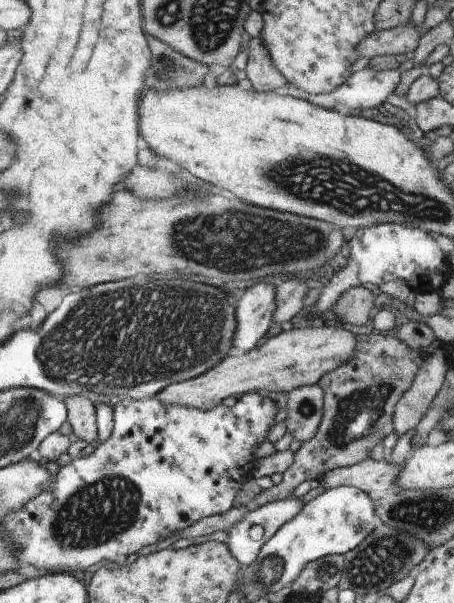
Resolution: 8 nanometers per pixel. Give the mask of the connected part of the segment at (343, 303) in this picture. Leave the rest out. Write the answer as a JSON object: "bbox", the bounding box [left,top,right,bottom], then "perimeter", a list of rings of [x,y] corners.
{"bbox":[334,286,380,326],"perimeter":[[[357,286],[342,294],[334,304],[334,314],[344,322],[363,326],[371,320],[373,312],[380,304],[379,294],[375,287]]]}

